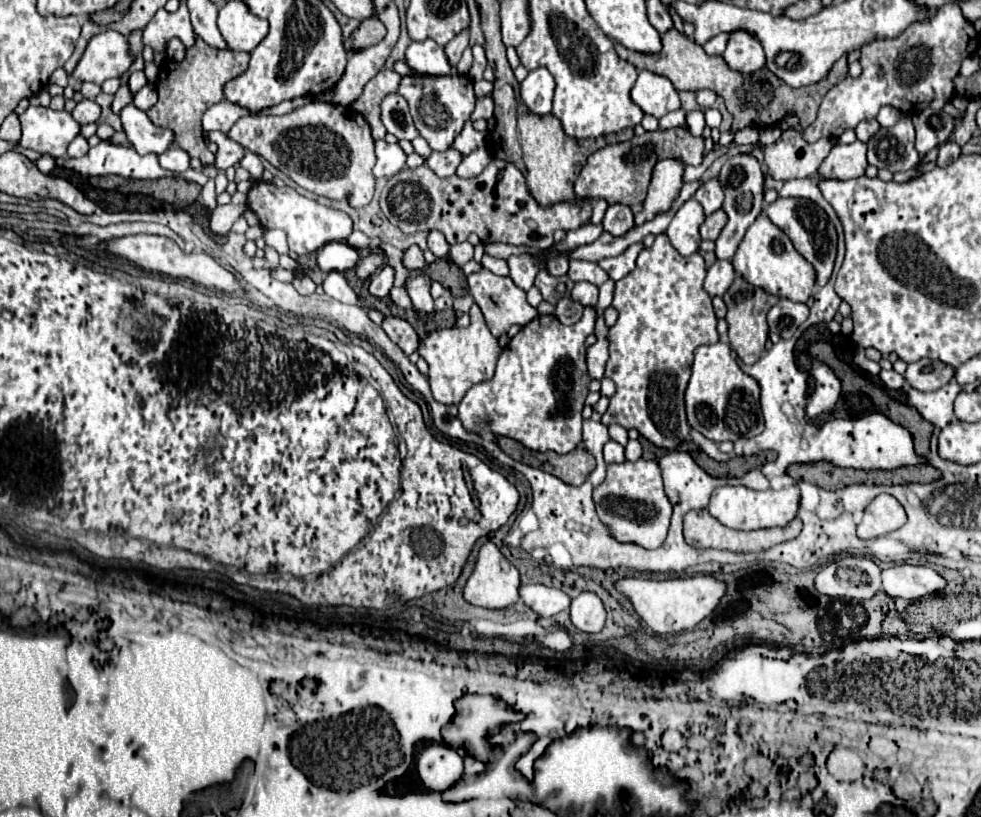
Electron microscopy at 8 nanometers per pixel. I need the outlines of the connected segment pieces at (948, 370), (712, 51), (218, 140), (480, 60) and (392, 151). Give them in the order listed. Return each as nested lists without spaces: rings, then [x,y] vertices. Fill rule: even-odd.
[[[919,359],[905,371],[905,379],[917,391],[935,391],[955,377],[955,369],[943,361]]]
[[[720,33],[717,37],[713,37],[711,41],[707,41],[707,45],[703,45],[703,49],[709,55],[722,55],[727,47],[727,39],[731,37],[731,33]]]
[[[213,131],[213,137],[210,132],[207,134],[207,137],[210,142],[219,145],[219,151],[215,153],[215,163],[203,165],[203,169],[205,169],[205,167],[217,167],[217,169],[225,171],[227,167],[231,167],[231,165],[235,165],[237,161],[241,161],[245,149],[243,149],[241,145],[237,145],[235,141],[231,141],[225,133]]]
[[[478,44],[471,47],[474,62],[468,73],[469,77],[474,81],[483,79],[483,73],[488,65],[484,48]]]
[[[375,141],[375,155],[377,155],[377,163],[373,167],[375,177],[393,177],[405,169],[407,155],[399,147],[399,143],[389,145],[385,141]]]

